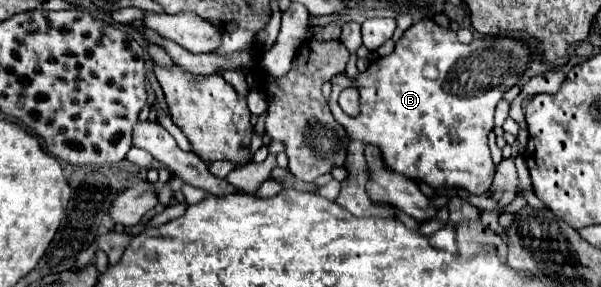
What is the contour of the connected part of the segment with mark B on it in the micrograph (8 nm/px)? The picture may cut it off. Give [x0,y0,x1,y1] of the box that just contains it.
[329,18,529,218]

